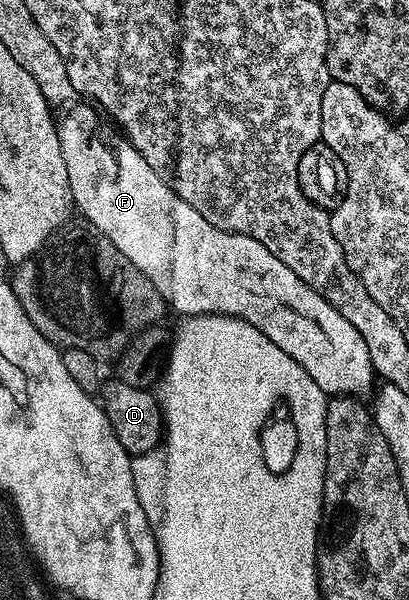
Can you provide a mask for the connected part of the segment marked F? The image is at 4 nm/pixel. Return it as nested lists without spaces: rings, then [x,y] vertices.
[[[69,106],[64,111],[65,115],[56,119],[56,132],[62,145],[62,157],[66,157],[66,177],[70,177],[70,193],[75,210],[81,211],[91,226],[110,237],[126,261],[138,265],[138,269],[150,277],[154,289],[158,289],[171,310],[173,307],[177,311],[177,316],[228,315],[246,320],[265,333],[287,356],[294,357],[329,397],[362,397],[373,390],[376,374],[365,338],[352,322],[322,297],[320,291],[302,281],[260,241],[245,234],[223,230],[206,221],[206,217],[202,217],[194,205],[182,201],[182,197],[178,197],[178,193],[166,185],[163,177],[154,173],[146,157],[142,157],[142,153],[138,153],[138,149],[134,149],[134,145],[123,134],[113,130],[101,118],[95,106],[76,106]]]

